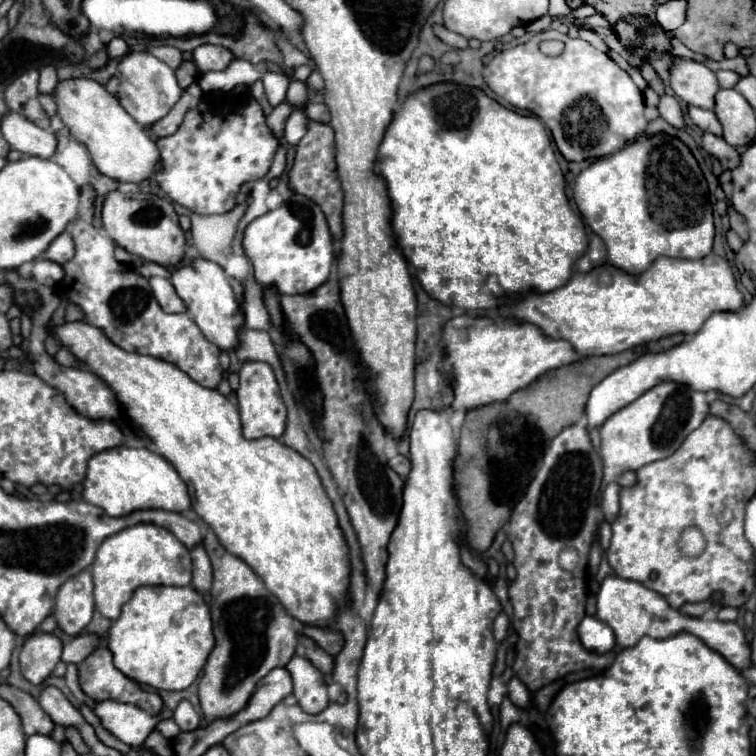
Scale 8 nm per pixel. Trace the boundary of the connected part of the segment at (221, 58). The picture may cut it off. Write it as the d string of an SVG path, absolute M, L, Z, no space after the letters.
M202 44L194 50L194 62L200 72L212 72L212 70L226 70L228 64L234 60L234 54L224 46L214 44Z

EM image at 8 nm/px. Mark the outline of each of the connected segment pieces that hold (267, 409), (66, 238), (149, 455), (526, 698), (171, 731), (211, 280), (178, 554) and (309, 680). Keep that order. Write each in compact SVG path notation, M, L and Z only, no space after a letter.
M244 362L244 366L238 372L238 408L242 418L242 430L246 438L264 438L274 436L280 438L286 428L286 406L282 402L278 382L274 378L274 372L270 364L266 362Z
M62 232L60 236L54 238L54 242L48 246L46 252L42 252L40 258L46 258L46 260L52 260L52 262L58 262L58 264L64 264L68 262L72 256L74 256L74 240L68 232Z
M118 446L90 458L82 496L86 502L100 506L108 516L128 516L136 510L152 508L168 512L186 512L192 508L188 488L172 464L148 448L130 446Z
M512 678L508 682L508 696L518 708L528 708L530 706L530 692L518 678Z
M168 718L168 720L160 720L160 722L156 724L156 730L160 730L166 738L174 738L174 736L180 732L178 724L176 724L172 718Z
M196 258L188 266L178 266L172 272L172 284L178 292L178 296L184 300L188 314L198 324L202 334L212 342L218 344L222 350L230 350L238 342L238 328L244 324L244 312L240 308L238 298L242 298L242 284L228 276L222 266L214 264L206 258Z
M136 524L100 544L92 564L92 580L96 610L106 618L116 620L120 608L130 600L138 586L188 586L192 582L192 560L188 548L170 530L156 524Z
M294 656L286 670L294 680L294 696L304 712L318 714L328 706L328 686L324 676L304 656Z

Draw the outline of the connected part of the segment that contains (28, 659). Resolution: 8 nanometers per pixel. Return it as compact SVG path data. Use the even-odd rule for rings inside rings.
M34 632L22 646L20 668L28 682L40 686L54 670L62 654L62 642L54 634Z

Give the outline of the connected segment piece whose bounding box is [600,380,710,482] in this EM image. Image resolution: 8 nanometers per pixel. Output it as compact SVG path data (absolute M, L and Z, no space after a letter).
M664 380L644 392L638 400L618 410L600 428L600 456L604 462L604 476L616 480L626 470L638 470L650 462L662 460L676 452L682 440L696 430L710 414L706 394L692 390L688 384Z

